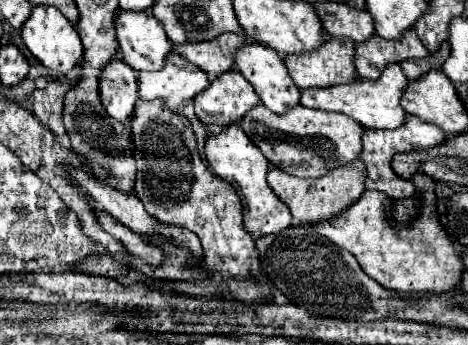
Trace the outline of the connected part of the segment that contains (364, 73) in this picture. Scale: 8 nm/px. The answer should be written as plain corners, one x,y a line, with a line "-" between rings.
413,30
403,32
399,40
383,40
373,34
369,40
355,46
355,70
361,78
375,80
389,62
425,58
427,54
429,50
421,44

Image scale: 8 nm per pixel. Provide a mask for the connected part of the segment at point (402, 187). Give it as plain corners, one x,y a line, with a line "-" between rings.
407,116
405,124
395,128
395,130
373,130
373,128
365,128
363,130
363,150
361,150
361,160
367,166
367,190
381,190
387,196
395,198
395,200
403,200
415,194
415,188
409,180
399,178
393,170
391,170
391,158
397,152
409,152
409,150
427,150
431,146
437,146
445,140
445,132
441,132
439,128
435,128
435,124
427,124
415,116

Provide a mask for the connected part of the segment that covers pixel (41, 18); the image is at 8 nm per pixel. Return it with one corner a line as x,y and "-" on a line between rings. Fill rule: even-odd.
33,6
31,16
21,26
21,38
35,58
39,58
47,68
61,74
67,74
83,56
83,44
75,26
67,22
65,16
59,14
59,10
53,6

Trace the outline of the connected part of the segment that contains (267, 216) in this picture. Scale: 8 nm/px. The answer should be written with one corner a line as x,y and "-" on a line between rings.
231,124
217,134
209,134
205,140
205,156
211,170
219,178
231,182
241,196
243,222
249,234
275,234
291,224
291,210
287,204
283,204
283,200
279,200
279,196
275,196
275,192
271,192
265,180
269,168
265,156
255,148
255,144
251,144
251,140
247,140
247,134
241,130
241,126

